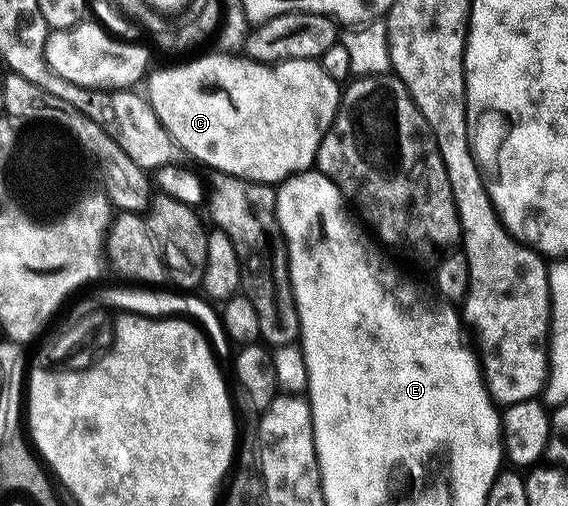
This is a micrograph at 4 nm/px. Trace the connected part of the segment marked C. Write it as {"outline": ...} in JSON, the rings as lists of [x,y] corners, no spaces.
{"outline":[[[212,52],[209,56],[200,56],[197,60],[190,61],[189,64],[172,64],[169,68],[158,69],[157,72],[155,70],[149,71],[146,76],[147,84],[146,99],[148,104],[154,110],[158,122],[162,122],[162,126],[170,134],[173,144],[183,155],[185,152],[186,155],[193,156],[198,163],[213,168],[211,170],[213,173],[237,176],[250,182],[273,186],[279,186],[286,178],[290,178],[299,172],[307,172],[315,165],[320,143],[332,126],[332,120],[336,117],[336,111],[340,108],[342,95],[342,88],[338,81],[330,78],[330,74],[326,74],[315,60],[283,60],[277,64],[263,64],[257,60],[250,60],[243,54],[227,56],[224,52]]]}

